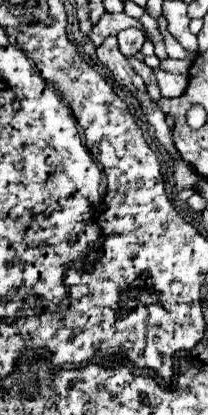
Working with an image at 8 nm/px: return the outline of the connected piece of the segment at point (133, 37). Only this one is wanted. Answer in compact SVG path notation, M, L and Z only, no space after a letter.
M127 28L127 30L117 34L117 40L119 40L119 48L121 48L121 52L125 56L135 56L141 50L141 46L143 46L145 36L137 28Z

